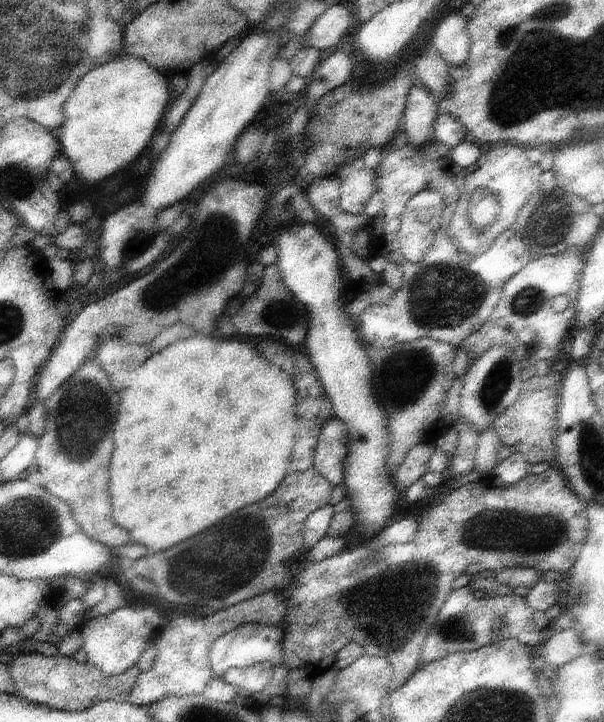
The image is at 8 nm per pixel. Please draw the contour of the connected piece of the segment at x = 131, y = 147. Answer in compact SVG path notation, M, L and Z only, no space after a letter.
M121 52L111 62L97 64L77 82L75 90L69 94L69 98L63 104L65 122L59 126L57 136L65 158L71 162L79 178L85 178L87 182L95 184L137 160L137 156L145 150L145 146L151 144L151 138L161 130L161 122L165 118L165 104L167 104L167 78L169 76L163 76L145 60Z

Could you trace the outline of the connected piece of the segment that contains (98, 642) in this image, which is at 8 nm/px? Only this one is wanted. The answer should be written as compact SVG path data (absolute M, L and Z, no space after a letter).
M131 602L109 612L107 616L87 614L85 622L79 628L79 634L83 636L83 650L87 654L87 660L95 664L95 668L101 668L101 672L107 678L127 672L129 668L133 668L133 664L137 664L141 652L151 646L149 636L151 632L159 630L161 618L163 616L157 612L153 604L131 604Z

